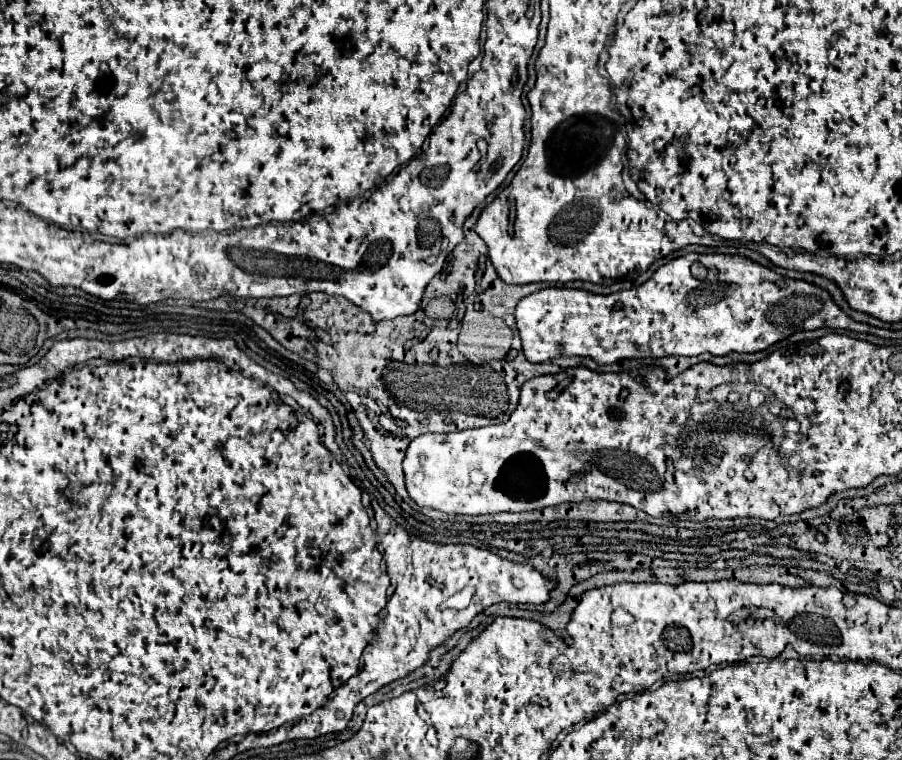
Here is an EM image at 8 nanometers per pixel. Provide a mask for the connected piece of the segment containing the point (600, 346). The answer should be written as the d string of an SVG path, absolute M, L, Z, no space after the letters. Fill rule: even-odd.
M687 253L661 265L649 281L629 291L617 291L611 295L593 295L579 289L543 289L521 299L515 309L517 329L523 341L523 353L531 363L543 363L559 355L591 357L597 365L611 365L623 359L661 359L669 355L701 355L711 353L723 357L729 353L757 353L769 349L773 343L787 339L789 335L805 329L847 329L869 333L869 325L855 323L847 317L829 297L825 289L819 289L805 281L793 281L777 275L775 271L757 265L737 255L701 255ZM699 261L707 267L703 281L695 279L689 267Z

